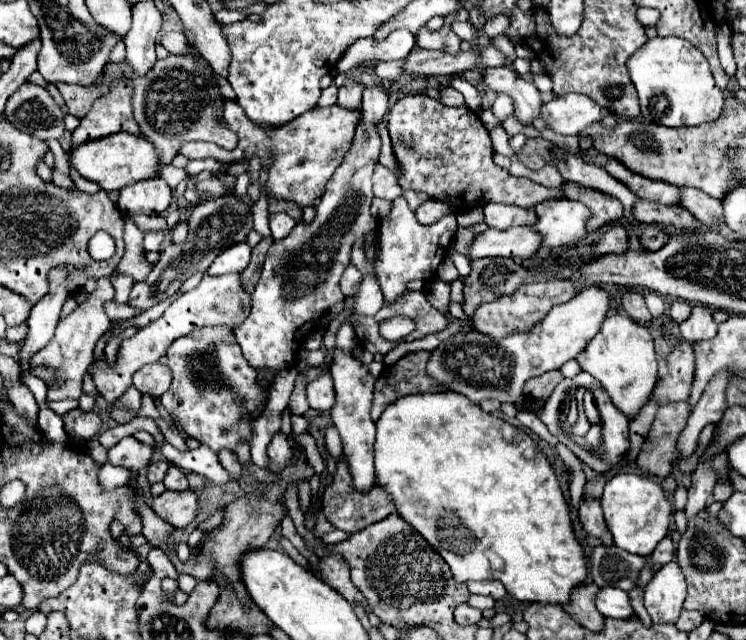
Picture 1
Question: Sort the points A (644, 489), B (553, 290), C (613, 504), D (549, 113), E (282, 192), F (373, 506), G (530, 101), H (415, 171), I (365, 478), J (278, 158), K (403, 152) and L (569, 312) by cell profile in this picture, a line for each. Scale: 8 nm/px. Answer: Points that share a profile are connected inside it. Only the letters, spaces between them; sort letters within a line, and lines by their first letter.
A C
B
D
E J
F
G
H K
I
L

